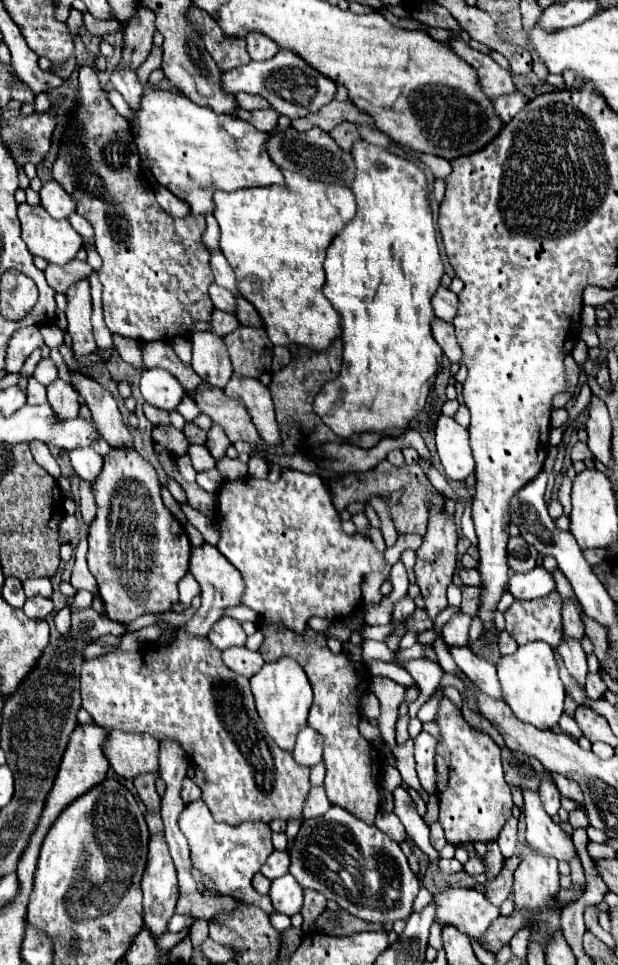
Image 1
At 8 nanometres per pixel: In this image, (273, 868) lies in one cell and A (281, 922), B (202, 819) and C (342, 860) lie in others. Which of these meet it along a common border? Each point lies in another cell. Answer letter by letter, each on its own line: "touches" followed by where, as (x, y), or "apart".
A: apart
B: touches (266, 860)
C: touches (290, 862)

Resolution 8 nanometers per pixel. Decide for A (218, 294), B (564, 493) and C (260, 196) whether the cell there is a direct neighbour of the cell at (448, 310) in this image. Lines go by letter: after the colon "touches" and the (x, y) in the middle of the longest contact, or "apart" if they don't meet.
A: apart
B: apart
C: apart

